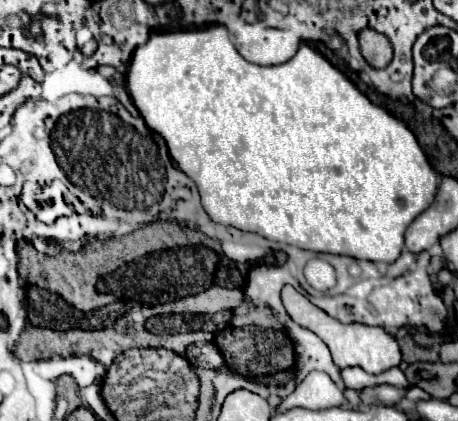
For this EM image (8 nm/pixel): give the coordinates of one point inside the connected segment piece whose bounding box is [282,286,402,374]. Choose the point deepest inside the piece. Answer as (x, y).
(375, 349)

